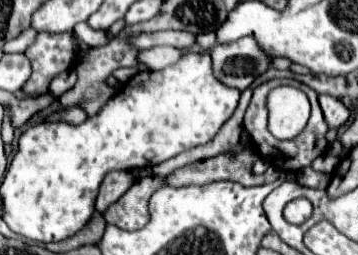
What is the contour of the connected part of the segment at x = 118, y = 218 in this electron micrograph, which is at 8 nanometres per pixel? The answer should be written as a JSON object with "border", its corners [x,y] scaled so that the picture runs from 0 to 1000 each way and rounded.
{"border":[[[416,686],[399,702],[383,702],[366,733],[321,804],[310,804],[293,827],[293,867],[349,898],[349,906],[383,906],[411,882],[416,859],[416,773],[433,757],[433,741],[461,725],[461,694],[444,686]]]}

